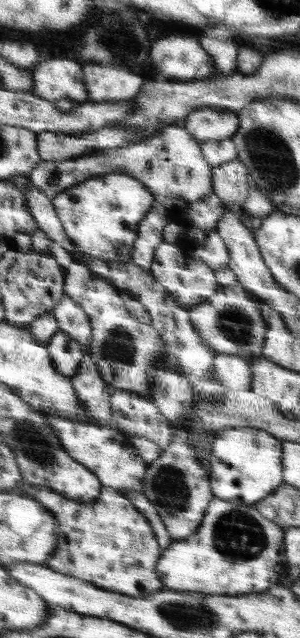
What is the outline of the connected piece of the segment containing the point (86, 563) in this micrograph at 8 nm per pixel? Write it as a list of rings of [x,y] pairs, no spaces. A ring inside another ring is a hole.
[[[25,480],[17,486],[21,486],[33,500],[45,504],[45,508],[53,508],[53,512],[57,512],[55,518],[61,520],[61,552],[57,552],[53,560],[48,560],[46,565],[49,568],[86,580],[99,588],[139,598],[165,590],[164,582],[157,573],[163,549],[148,517],[123,492],[103,487],[97,499],[81,502]]]

